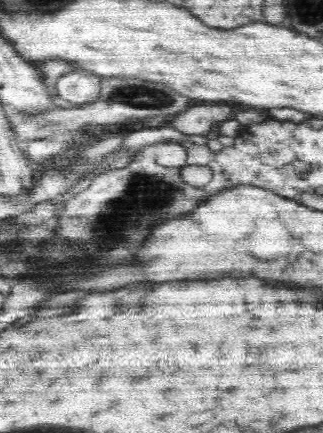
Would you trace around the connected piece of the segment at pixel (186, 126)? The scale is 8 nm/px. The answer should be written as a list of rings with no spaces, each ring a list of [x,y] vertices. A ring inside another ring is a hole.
[[[224,103],[194,106],[177,114],[169,122],[186,135],[206,136],[213,124],[226,121],[232,111],[233,107]]]

